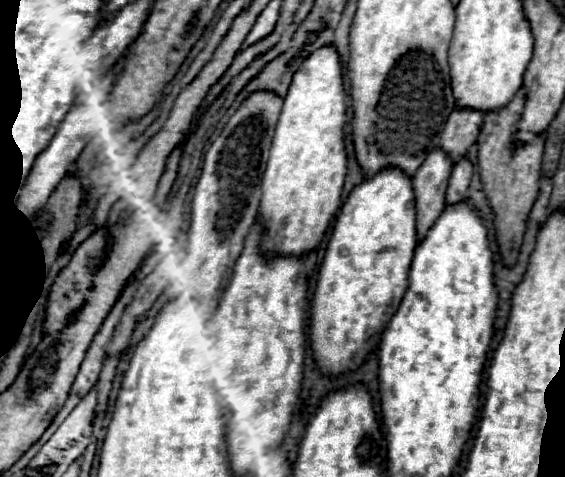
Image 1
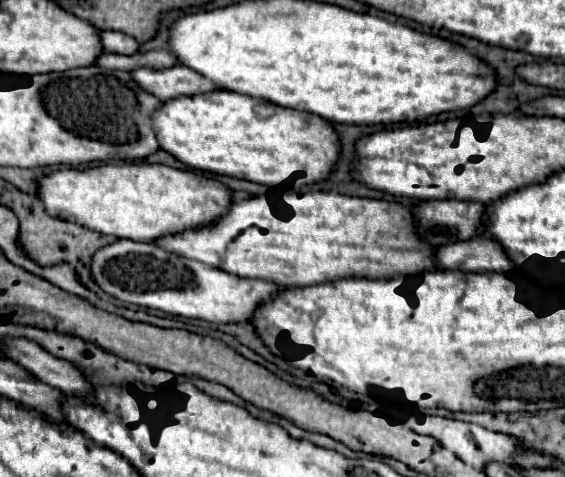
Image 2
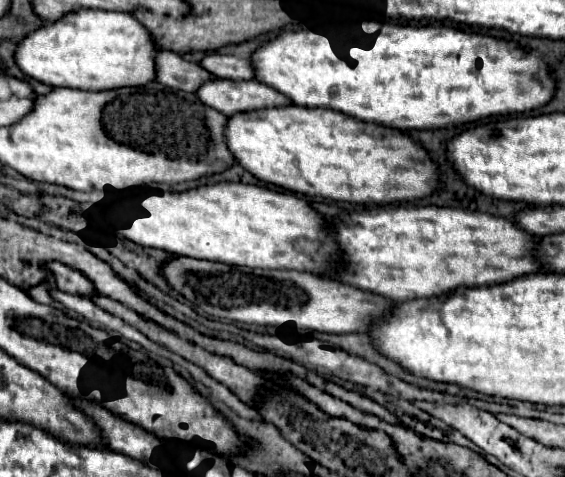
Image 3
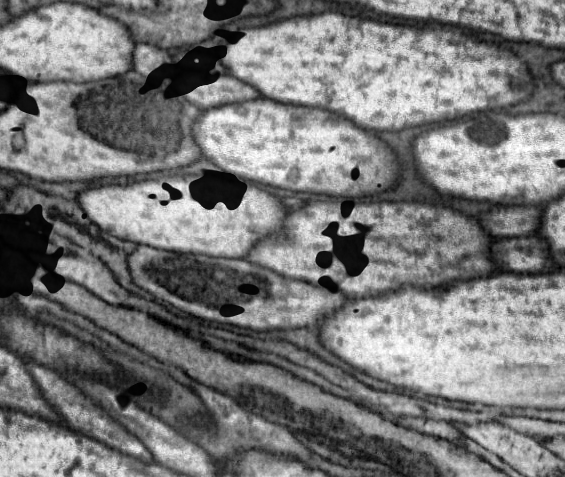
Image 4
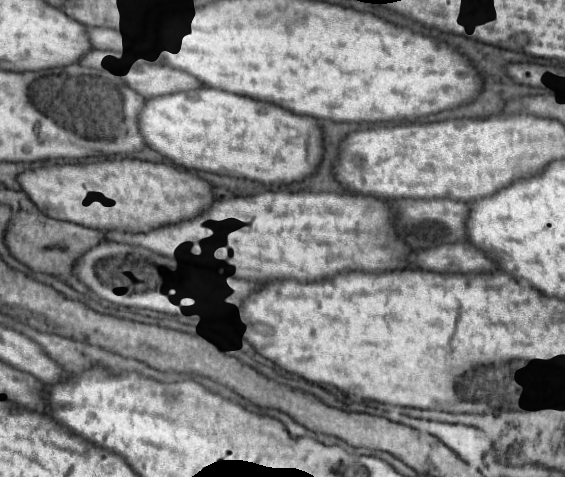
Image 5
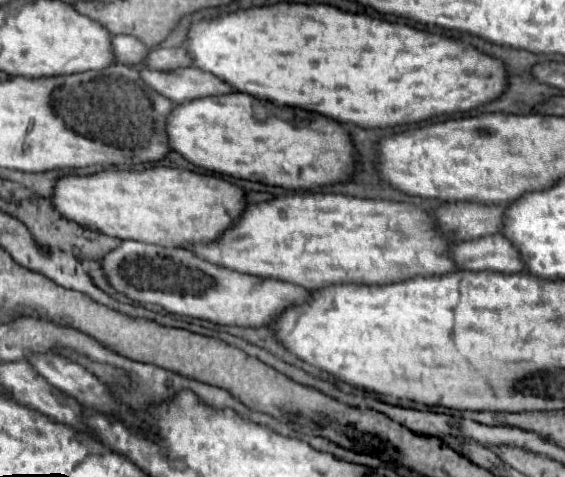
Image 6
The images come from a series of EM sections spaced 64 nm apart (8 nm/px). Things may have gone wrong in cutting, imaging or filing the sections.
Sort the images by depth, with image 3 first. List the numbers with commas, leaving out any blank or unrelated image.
3, 1, 4, 6, 2, 5

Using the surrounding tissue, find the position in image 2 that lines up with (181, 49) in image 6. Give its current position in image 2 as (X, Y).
(181, 49)

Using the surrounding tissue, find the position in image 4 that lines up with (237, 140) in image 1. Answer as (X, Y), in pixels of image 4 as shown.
(194, 290)

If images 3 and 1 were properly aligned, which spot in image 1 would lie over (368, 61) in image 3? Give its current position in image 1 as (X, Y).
(449, 334)

